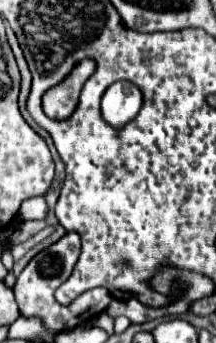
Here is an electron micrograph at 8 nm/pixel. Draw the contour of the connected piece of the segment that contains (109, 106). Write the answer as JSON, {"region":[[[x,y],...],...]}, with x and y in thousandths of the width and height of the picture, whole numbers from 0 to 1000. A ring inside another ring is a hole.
{"region":[[[542,233],[486,262],[486,280],[468,292],[468,327],[514,367],[569,373],[644,332],[653,303],[662,303],[653,262],[606,239]]]}

